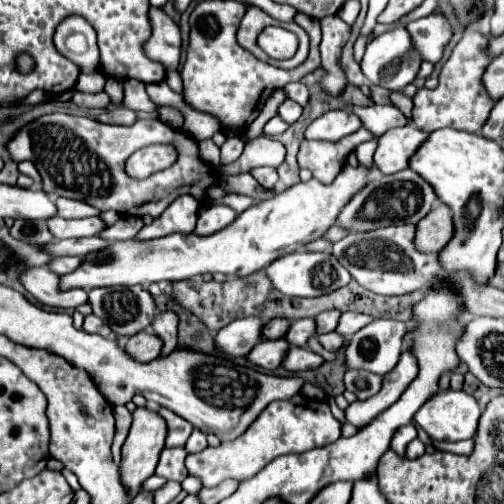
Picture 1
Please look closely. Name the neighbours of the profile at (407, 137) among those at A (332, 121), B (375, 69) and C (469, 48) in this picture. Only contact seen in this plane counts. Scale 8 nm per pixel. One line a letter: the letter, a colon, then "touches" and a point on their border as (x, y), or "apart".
A: apart
B: apart
C: touches (420, 128)

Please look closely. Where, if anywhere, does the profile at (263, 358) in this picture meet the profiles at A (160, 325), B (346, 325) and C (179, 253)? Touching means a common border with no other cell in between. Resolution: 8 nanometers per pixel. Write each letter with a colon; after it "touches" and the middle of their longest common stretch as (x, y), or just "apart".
A: apart
B: apart
C: apart

